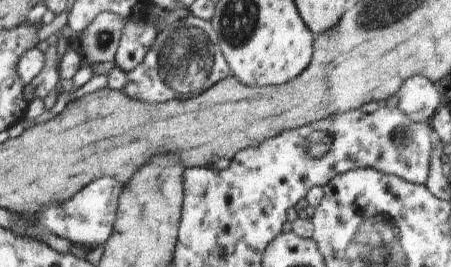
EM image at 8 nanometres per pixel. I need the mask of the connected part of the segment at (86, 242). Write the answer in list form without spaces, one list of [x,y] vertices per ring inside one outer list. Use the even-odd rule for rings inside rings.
[[[102,176],[98,180],[92,180],[86,188],[75,193],[64,204],[44,208],[42,212],[30,214],[28,217],[35,222],[42,222],[54,235],[67,239],[72,245],[76,243],[78,246],[84,245],[87,249],[93,249],[100,243],[106,243],[112,233],[122,188],[123,185],[116,179]]]

